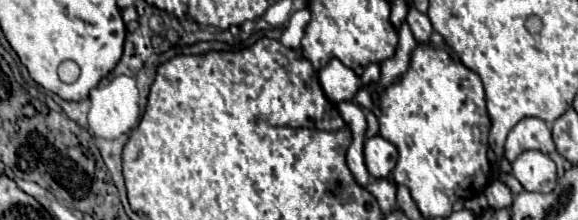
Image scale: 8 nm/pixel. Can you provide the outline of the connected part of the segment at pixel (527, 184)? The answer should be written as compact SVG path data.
M524 151L512 163L512 175L526 191L550 193L556 185L556 165L542 151Z

